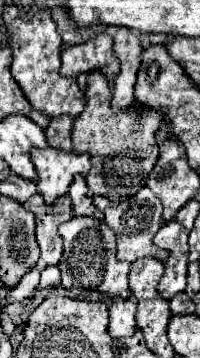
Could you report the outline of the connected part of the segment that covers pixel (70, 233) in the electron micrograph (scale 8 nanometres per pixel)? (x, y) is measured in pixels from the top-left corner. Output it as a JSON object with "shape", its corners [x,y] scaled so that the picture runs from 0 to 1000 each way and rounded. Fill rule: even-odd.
{"shape":[[[370,601],[340,623],[300,628],[300,656],[320,668],[320,707],[290,735],[310,763],[320,807],[480,807],[550,830],[650,830],[640,751],[650,735],[580,723],[580,656],[560,634],[470,606]]]}

